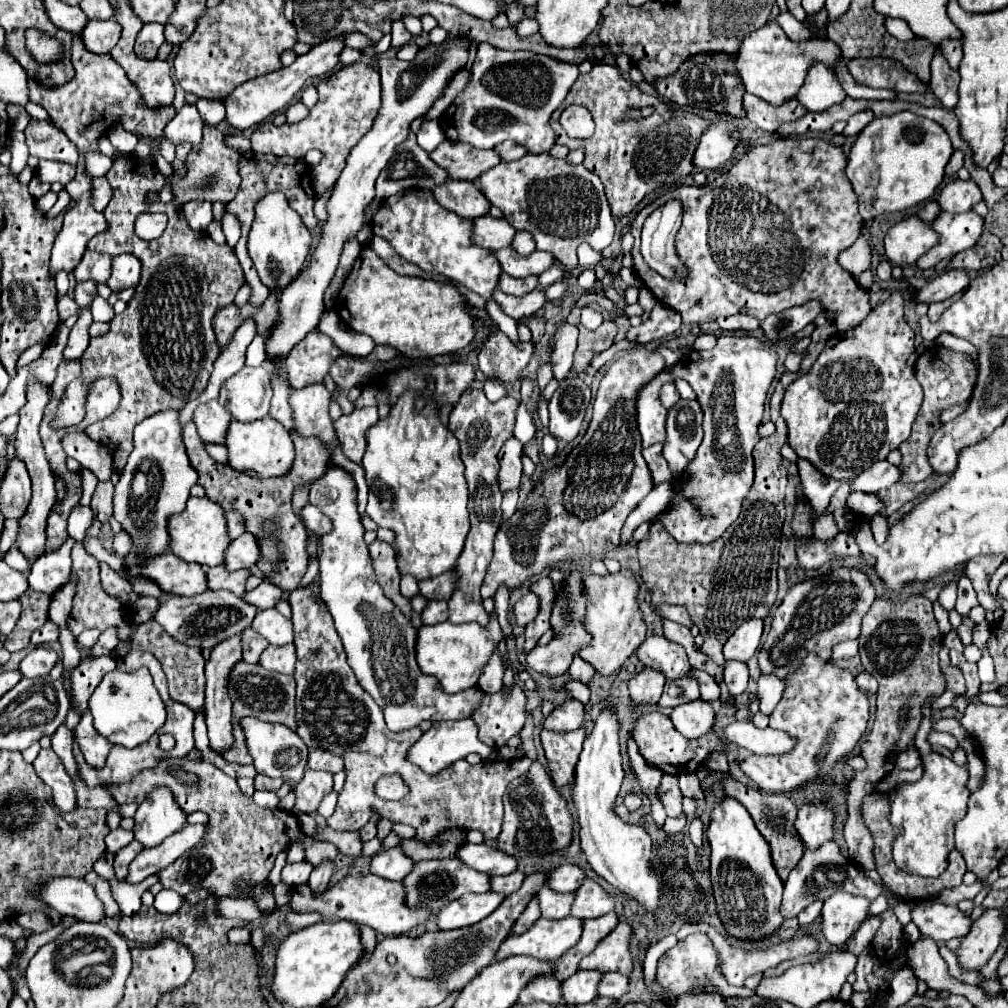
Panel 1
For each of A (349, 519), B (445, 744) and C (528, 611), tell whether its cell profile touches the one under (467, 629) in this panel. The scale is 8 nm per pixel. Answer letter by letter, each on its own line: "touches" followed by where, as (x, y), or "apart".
A: touches (432, 675)
B: apart
C: apart

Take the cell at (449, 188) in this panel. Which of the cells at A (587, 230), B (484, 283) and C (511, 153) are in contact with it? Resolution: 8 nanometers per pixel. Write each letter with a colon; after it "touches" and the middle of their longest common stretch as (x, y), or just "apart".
A: touches (482, 193)
B: touches (446, 207)
C: apart

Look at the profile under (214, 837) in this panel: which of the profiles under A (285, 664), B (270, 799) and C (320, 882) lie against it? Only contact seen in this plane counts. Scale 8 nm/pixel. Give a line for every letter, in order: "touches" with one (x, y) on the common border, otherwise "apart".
A: apart
B: touches (263, 806)
C: touches (321, 862)

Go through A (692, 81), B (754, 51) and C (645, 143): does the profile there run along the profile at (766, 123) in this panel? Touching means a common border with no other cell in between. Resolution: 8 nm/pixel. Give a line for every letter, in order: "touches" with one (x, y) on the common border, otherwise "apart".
A: touches (742, 104)
B: touches (766, 100)
C: apart

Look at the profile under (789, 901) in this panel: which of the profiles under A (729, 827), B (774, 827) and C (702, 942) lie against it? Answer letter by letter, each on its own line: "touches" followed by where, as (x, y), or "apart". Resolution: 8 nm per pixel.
A: touches (781, 901)
B: touches (794, 865)
C: apart

